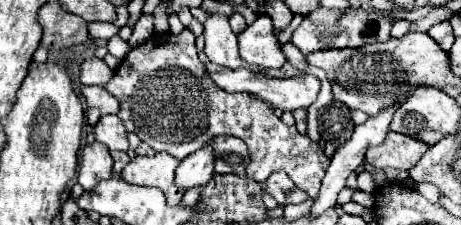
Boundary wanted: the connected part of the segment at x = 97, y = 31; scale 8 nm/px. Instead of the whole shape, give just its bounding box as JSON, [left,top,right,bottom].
[89,22,119,40]

